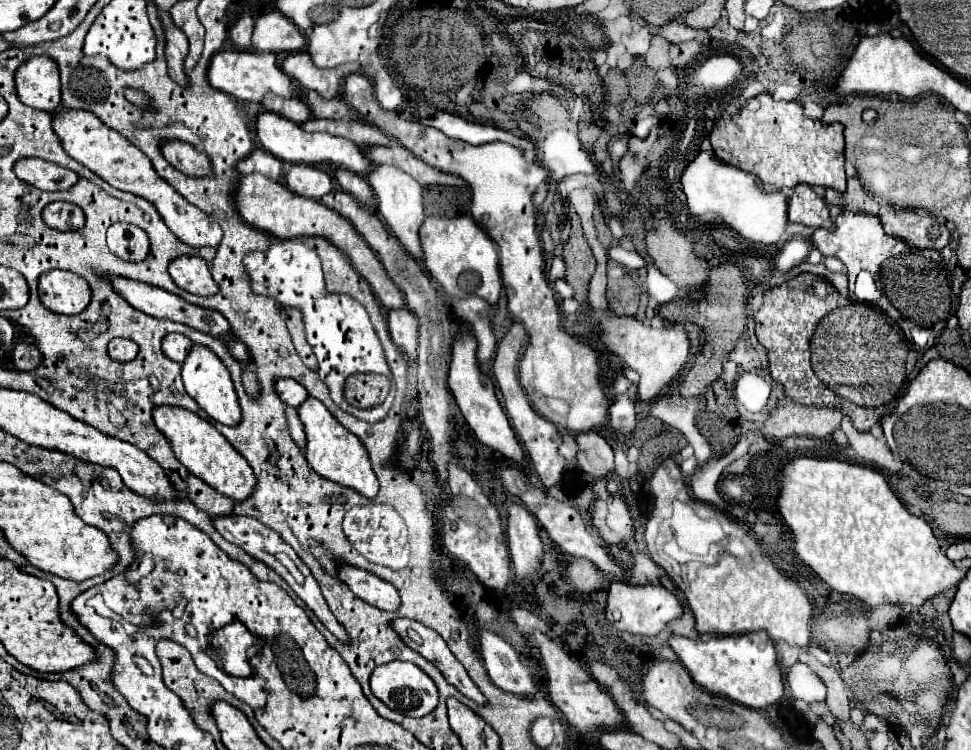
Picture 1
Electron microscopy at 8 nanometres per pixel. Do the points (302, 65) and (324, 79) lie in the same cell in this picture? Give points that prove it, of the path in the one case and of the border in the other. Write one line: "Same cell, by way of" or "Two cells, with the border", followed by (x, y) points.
Same cell, by way of (312, 78)

